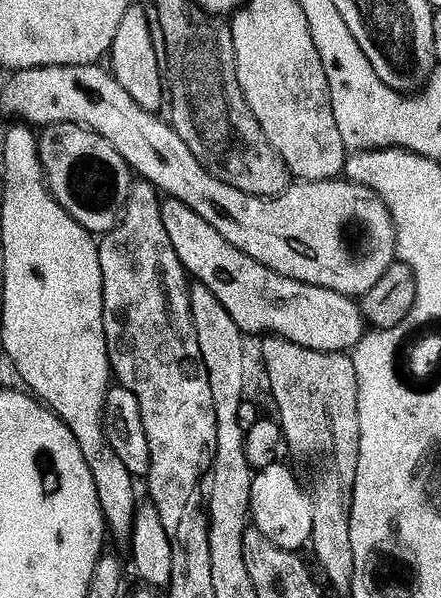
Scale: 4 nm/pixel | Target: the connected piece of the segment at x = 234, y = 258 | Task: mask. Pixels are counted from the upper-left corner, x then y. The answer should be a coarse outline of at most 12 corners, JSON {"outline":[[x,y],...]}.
{"outline":[[177,199],[159,209],[184,271],[245,334],[350,351],[354,297],[277,274]]}

